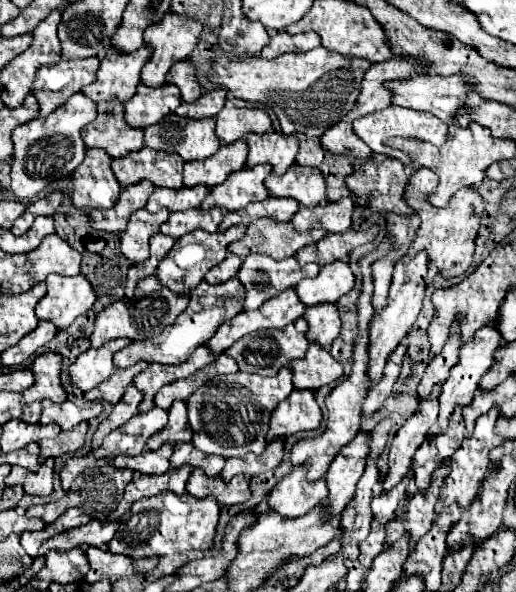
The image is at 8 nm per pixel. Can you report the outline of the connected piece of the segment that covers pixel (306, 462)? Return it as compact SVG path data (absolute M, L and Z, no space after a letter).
M383 243L375 253L367 255L361 259L361 273L363 273L363 291L361 291L361 297L357 301L357 309L359 309L359 329L361 329L361 335L355 339L355 349L353 349L353 369L351 369L351 375L341 381L331 393L329 397L325 399L325 405L327 405L327 427L325 427L325 433L317 435L317 437L307 437L307 439L301 439L293 445L291 449L291 465L293 469L297 467L303 467L307 471L307 479L311 483L323 479L323 475L327 475L327 467L331 465L331 459L335 459L335 455L339 453L341 447L345 447L361 429L361 405L363 405L363 399L369 391L369 383L367 383L367 327L373 319L373 307L371 307L371 269L369 265L375 261L375 259L381 259L385 253L387 253L387 245L389 243Z

